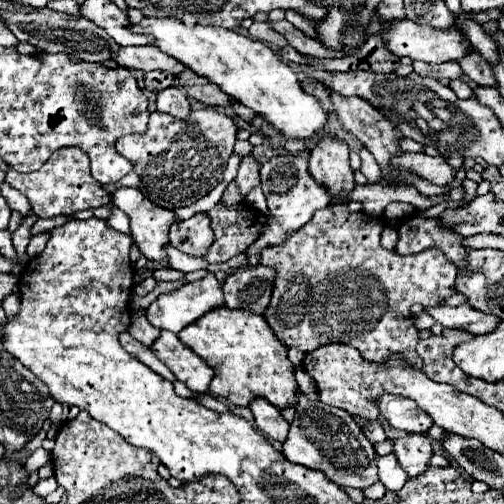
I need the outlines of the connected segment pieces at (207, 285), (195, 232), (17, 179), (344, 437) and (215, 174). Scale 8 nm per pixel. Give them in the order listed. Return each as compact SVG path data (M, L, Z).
M209 274L203 280L189 282L173 292L161 294L147 308L147 316L155 328L165 328L177 334L187 324L201 318L201 314L221 304L223 304L221 284L215 280L213 274Z
M197 212L189 220L175 222L173 230L169 230L169 242L181 252L187 252L193 256L205 256L207 248L213 242L209 216L205 212Z
M61 148L61 150L53 152L47 166L41 166L41 170L37 170L37 172L21 174L21 172L9 168L7 184L29 198L31 208L39 218L53 218L59 214L75 214L81 210L111 204L111 194L105 192L103 186L91 176L89 156L79 148Z
M297 390L297 404L309 406L299 406L299 414L293 418L289 436L283 442L281 452L289 462L321 470L329 480L339 486L353 486L361 490L379 480L375 448L349 412L323 404L321 400L311 400L301 390Z
M191 110L191 120L181 122L165 112L151 112L145 134L125 134L117 140L117 152L133 162L141 178L141 192L157 206L175 210L195 204L223 180L223 170L237 140L235 118L211 110Z

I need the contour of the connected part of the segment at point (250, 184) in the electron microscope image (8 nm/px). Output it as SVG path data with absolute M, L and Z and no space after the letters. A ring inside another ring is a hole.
M247 154L241 158L241 166L239 166L239 174L235 178L235 184L241 192L241 196L247 196L255 186L259 186L259 168L261 168L261 160Z

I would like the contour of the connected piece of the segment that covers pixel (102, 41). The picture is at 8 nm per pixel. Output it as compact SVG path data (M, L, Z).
M23 6L17 10L15 8L1 10L1 14L9 24L11 32L17 36L17 40L35 44L41 52L49 52L49 54L67 52L79 60L103 62L103 60L111 60L113 54L119 50L117 42L109 40L105 30L101 30L83 16L69 16L65 12L55 12L49 8L31 8L31 6Z

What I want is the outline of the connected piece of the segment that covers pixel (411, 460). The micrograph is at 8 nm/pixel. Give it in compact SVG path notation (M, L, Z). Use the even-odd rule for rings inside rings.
M405 434L391 442L393 442L393 454L397 456L399 464L405 468L409 478L427 470L427 462L433 452L431 442L425 434Z

